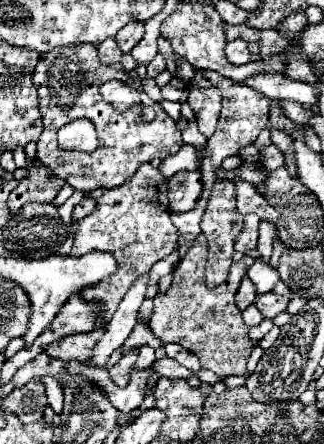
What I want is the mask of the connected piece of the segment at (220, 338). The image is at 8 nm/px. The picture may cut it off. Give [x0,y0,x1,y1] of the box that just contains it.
[150,235,254,379]

